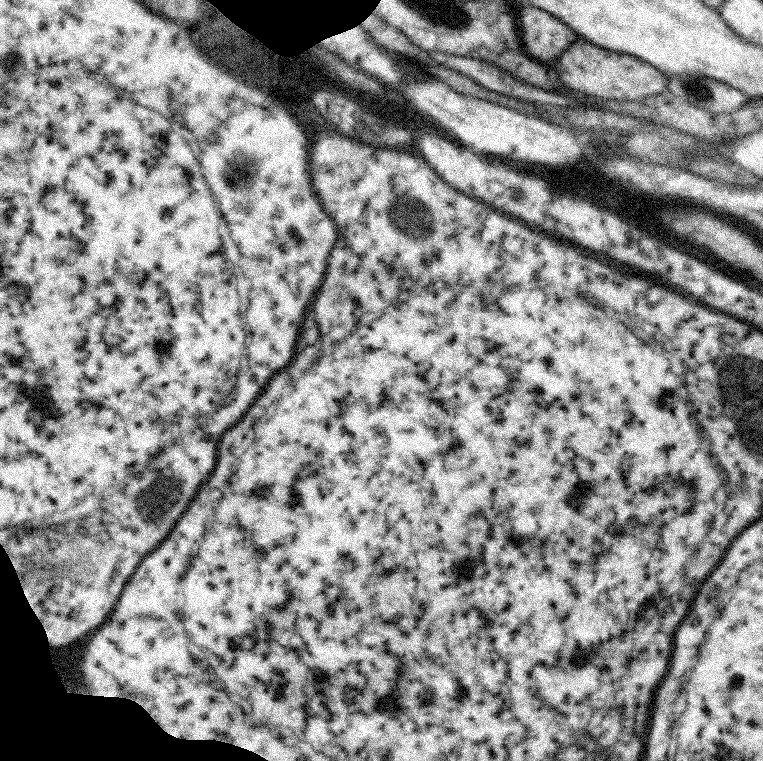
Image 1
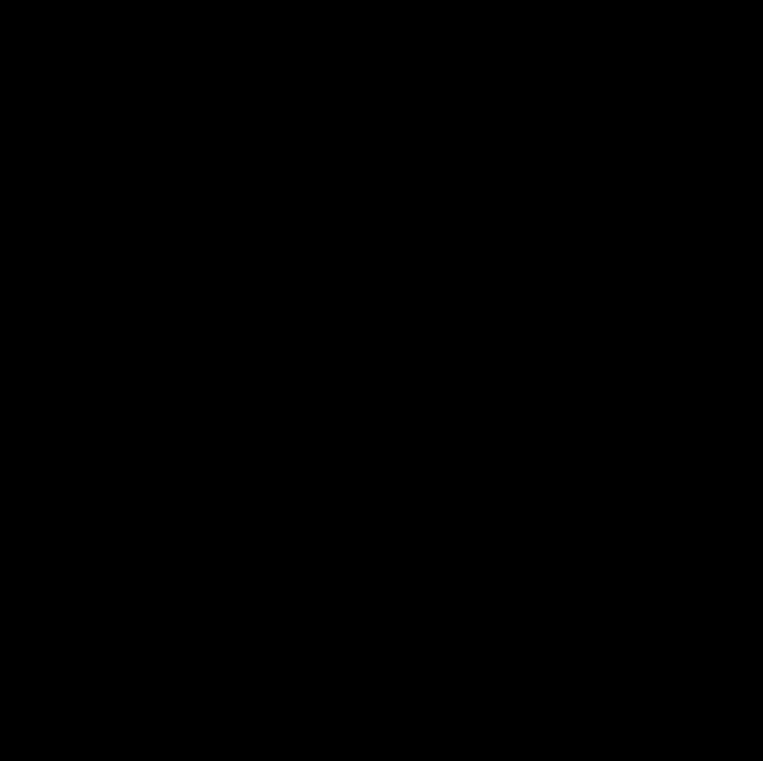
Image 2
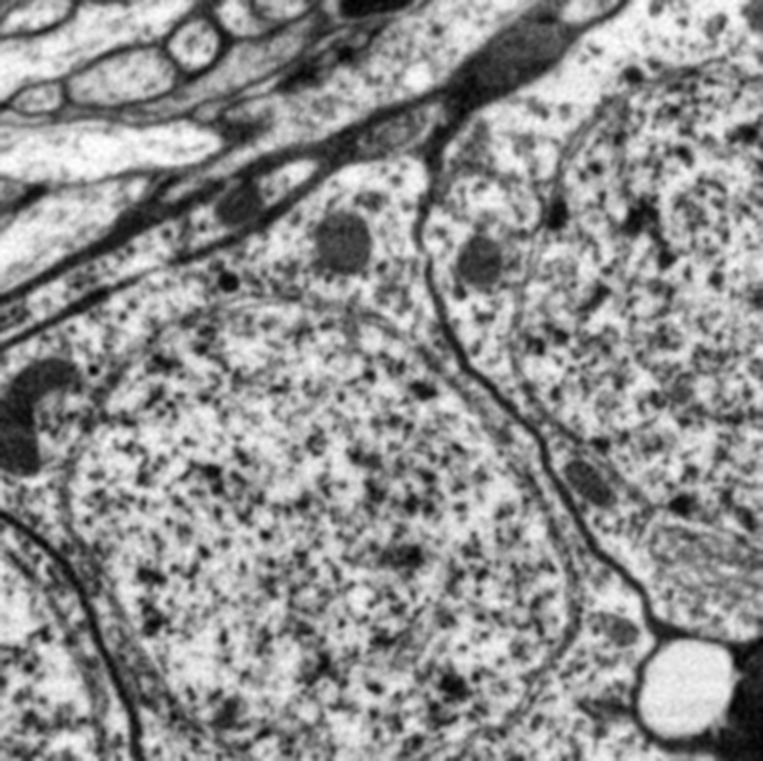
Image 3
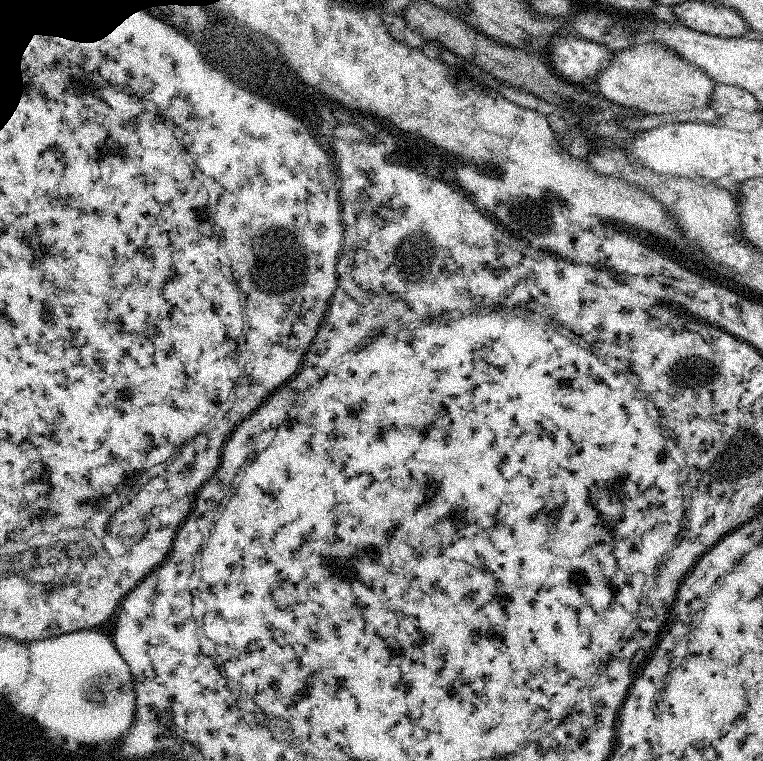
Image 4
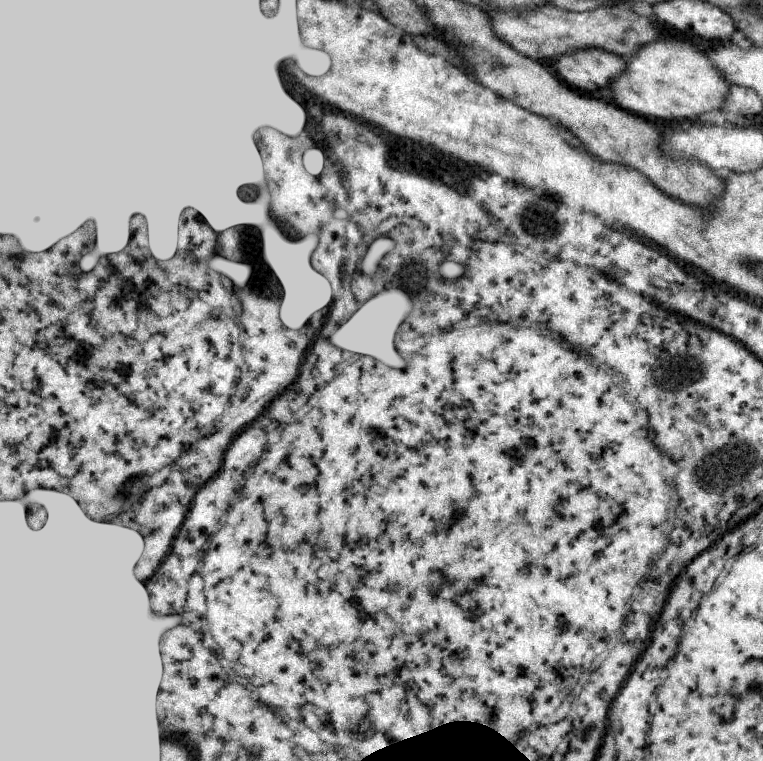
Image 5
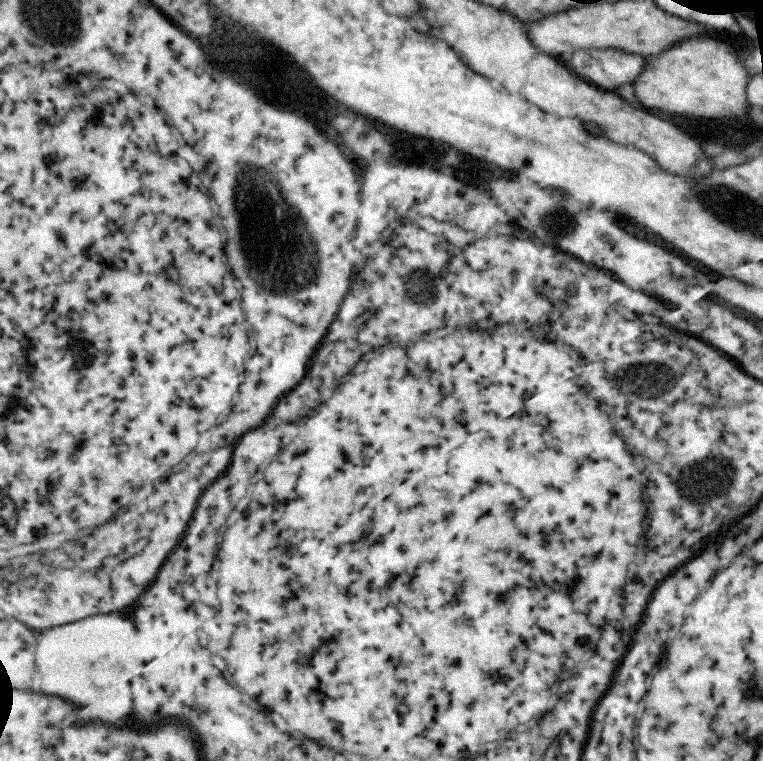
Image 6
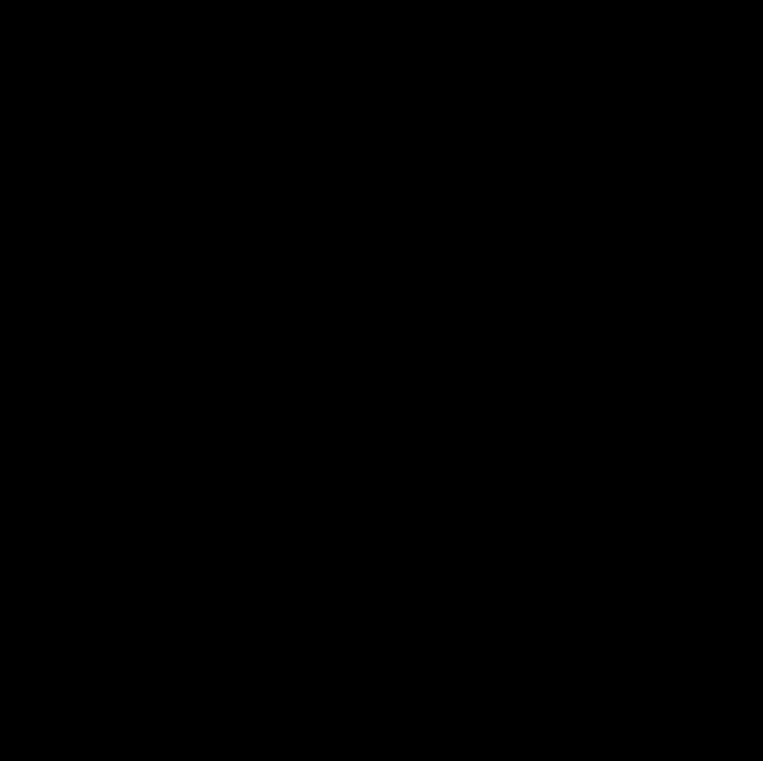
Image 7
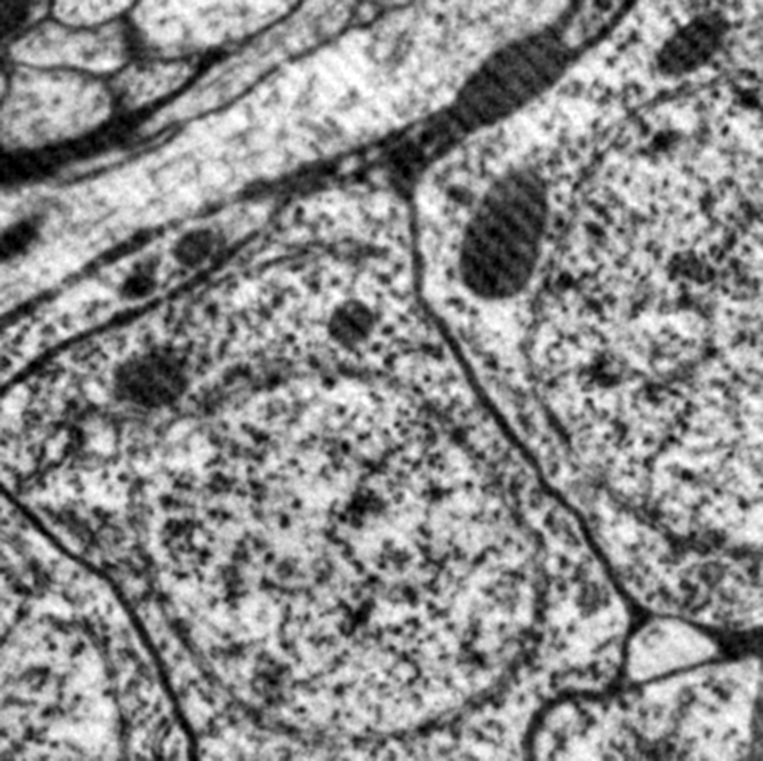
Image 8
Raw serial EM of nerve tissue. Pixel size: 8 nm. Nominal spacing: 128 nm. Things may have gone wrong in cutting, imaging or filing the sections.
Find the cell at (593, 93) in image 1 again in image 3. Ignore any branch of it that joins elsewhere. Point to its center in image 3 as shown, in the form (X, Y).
(139, 74)

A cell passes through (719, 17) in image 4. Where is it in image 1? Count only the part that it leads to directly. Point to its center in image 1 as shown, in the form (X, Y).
(744, 14)

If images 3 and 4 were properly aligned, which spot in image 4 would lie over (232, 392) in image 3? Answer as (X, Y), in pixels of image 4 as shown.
(530, 392)

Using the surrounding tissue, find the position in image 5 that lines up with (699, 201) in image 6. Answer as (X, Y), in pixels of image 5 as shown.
(690, 207)

